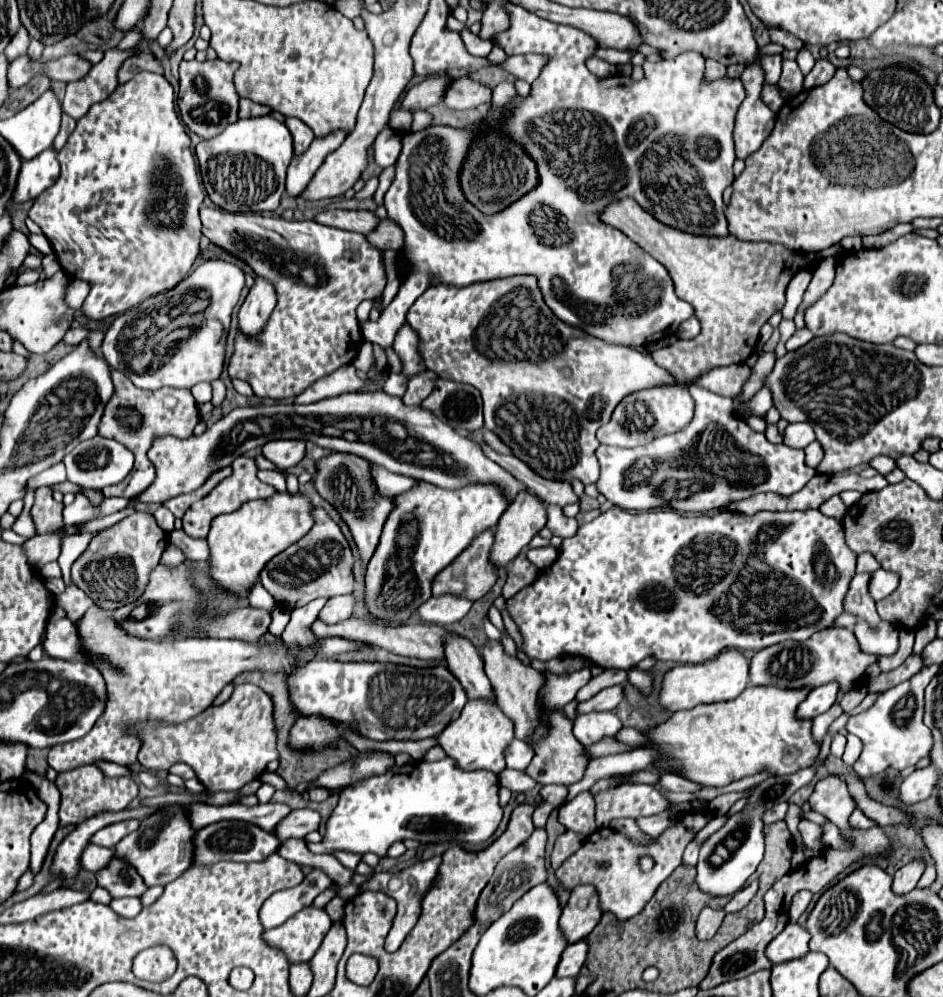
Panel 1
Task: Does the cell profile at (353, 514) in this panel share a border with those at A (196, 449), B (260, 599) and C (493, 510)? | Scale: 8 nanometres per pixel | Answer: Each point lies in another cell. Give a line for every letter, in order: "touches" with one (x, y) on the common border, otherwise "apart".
A: touches (353, 454)
B: apart
C: touches (381, 531)

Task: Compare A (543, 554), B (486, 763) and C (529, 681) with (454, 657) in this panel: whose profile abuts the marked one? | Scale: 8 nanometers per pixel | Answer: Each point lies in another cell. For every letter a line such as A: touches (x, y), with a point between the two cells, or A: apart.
A: apart
B: touches (483, 698)
C: touches (486, 675)

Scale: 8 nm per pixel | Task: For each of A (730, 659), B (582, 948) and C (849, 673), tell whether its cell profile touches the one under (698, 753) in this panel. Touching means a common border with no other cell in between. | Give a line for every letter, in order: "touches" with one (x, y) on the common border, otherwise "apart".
A: touches (712, 703)
B: apart
C: touches (780, 687)

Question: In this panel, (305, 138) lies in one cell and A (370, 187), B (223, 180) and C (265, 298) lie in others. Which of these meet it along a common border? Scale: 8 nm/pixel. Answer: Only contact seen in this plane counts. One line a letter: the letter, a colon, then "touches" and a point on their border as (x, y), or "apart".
A: apart
B: touches (291, 136)
C: apart

